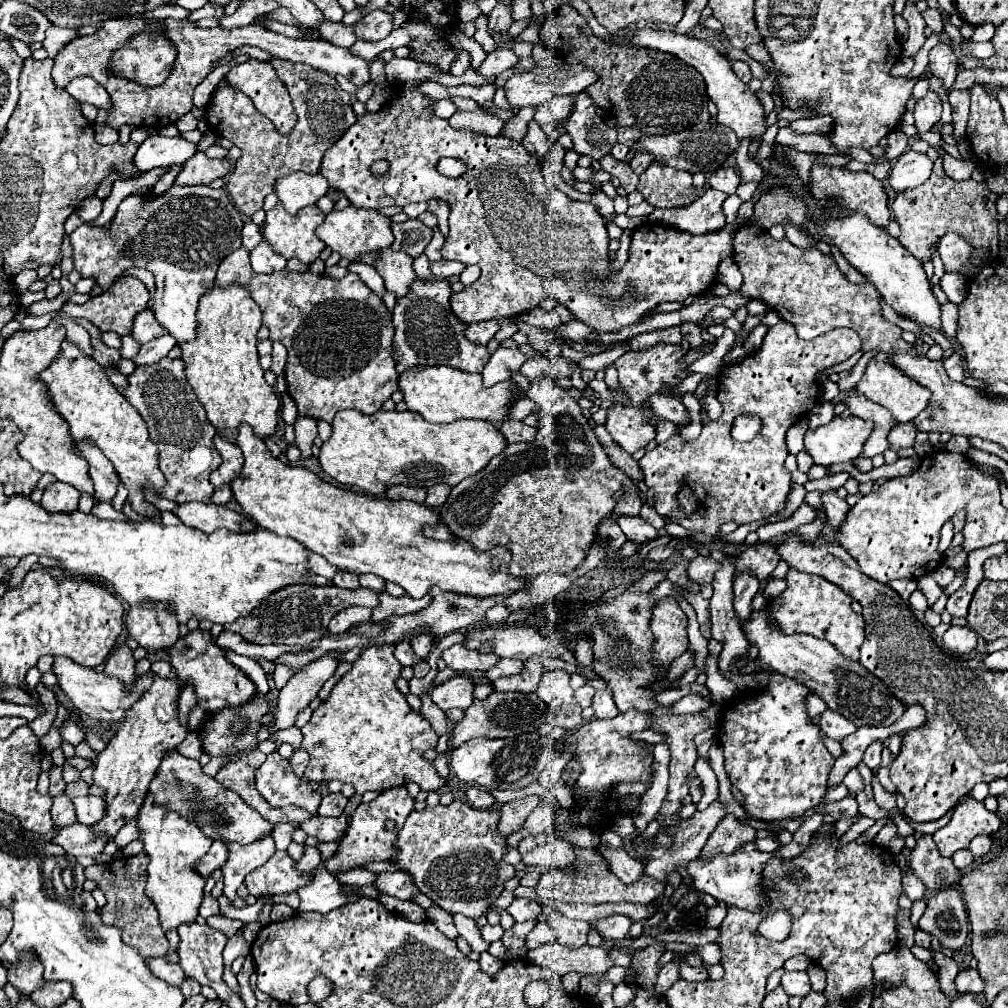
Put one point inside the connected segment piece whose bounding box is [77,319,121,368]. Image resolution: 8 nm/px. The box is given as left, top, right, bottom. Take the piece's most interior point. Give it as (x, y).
(107, 357)

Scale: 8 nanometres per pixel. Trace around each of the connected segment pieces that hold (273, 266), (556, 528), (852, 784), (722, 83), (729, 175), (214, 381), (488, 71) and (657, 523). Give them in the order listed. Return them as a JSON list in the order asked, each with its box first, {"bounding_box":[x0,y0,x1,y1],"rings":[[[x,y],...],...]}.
[{"bounding_box":[249,240,287,274],"rings":[[[265,240],[249,252],[249,258],[251,258],[253,270],[261,272],[261,274],[283,270],[287,266],[287,260],[281,258],[277,252],[273,252],[273,248],[269,246],[269,242],[265,242]]]},{"bounding_box":[441,376,639,578],"rings":[[[541,376],[531,380],[527,396],[541,408],[537,438],[529,446],[507,446],[501,454],[491,458],[485,470],[459,482],[441,506],[441,518],[453,526],[453,532],[461,540],[477,546],[477,552],[505,546],[511,552],[511,562],[507,564],[511,576],[535,578],[545,572],[567,574],[583,564],[597,538],[597,526],[615,506],[613,494],[619,488],[627,488],[627,492],[639,492],[639,488],[625,478],[623,470],[609,462],[609,456],[587,424],[587,418],[581,414],[577,400],[557,386],[555,378]]]},{"bounding_box":[843,768,863,794],"rings":[[[853,768],[853,770],[849,770],[849,772],[847,772],[847,776],[843,778],[843,784],[849,788],[849,792],[851,792],[851,794],[855,794],[855,792],[863,790],[863,778],[861,778],[861,774],[857,772],[857,768]]]},{"bounding_box":[633,28,767,144],"rings":[[[649,28],[637,30],[637,34],[633,34],[633,44],[639,46],[649,46],[667,54],[673,54],[677,58],[681,58],[683,62],[691,64],[693,68],[697,68],[697,72],[703,76],[705,86],[707,86],[707,96],[713,100],[713,104],[717,106],[717,120],[723,126],[729,126],[739,140],[757,140],[759,144],[763,142],[763,132],[767,130],[767,116],[763,110],[763,104],[759,102],[757,94],[749,90],[747,84],[743,84],[731,70],[731,62],[727,58],[719,58],[721,54],[717,54],[709,44],[705,42],[697,42],[695,38],[689,36],[677,36],[675,32],[655,32]]]},{"bounding_box":[707,168,741,194],"rings":[[[719,168],[719,170],[715,170],[715,172],[709,176],[709,180],[707,180],[707,184],[709,184],[713,190],[721,190],[721,192],[725,192],[725,194],[735,194],[739,182],[741,182],[741,180],[739,180],[739,174],[737,174],[733,168]]]},{"bounding_box":[181,286,279,442],"rings":[[[241,286],[211,288],[197,310],[197,338],[181,346],[185,376],[199,402],[207,410],[209,422],[227,442],[237,442],[239,424],[247,422],[255,436],[265,440],[277,430],[279,400],[265,382],[257,356],[257,332],[261,328],[261,310]]]},{"bounding_box":[477,48,519,76],"rings":[[[499,48],[499,50],[491,52],[491,54],[485,58],[485,62],[481,64],[481,68],[479,68],[477,72],[483,74],[483,76],[497,76],[497,74],[501,74],[503,70],[509,70],[509,68],[517,66],[517,62],[519,62],[519,58],[515,56],[513,50],[509,50],[509,48]]]},{"bounding_box":[641,504,665,528],"rings":[[[643,504],[643,506],[641,506],[641,516],[643,516],[647,522],[651,522],[655,528],[663,528],[663,524],[665,524],[663,518],[661,518],[649,504]]]}]

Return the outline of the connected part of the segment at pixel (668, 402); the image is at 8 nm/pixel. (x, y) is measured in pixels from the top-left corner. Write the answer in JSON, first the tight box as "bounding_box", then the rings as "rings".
{"bounding_box":[649,394,691,424],"rings":[[[657,394],[657,398],[651,398],[649,400],[651,406],[653,406],[653,412],[663,418],[663,420],[669,420],[673,424],[691,424],[691,418],[689,418],[689,412],[685,410],[683,402],[673,398],[673,396],[665,396],[665,394]]]}

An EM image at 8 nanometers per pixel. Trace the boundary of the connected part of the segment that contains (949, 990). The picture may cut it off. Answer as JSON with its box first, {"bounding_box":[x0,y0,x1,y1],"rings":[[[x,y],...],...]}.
{"bounding_box":[930,936,959,1001],"rings":[[[931,936],[930,949],[933,952],[936,964],[939,966],[940,989],[950,1001],[953,1001],[958,996],[954,984],[954,979],[959,973],[958,965],[953,958],[948,958],[941,952],[940,942],[935,936]]]}

